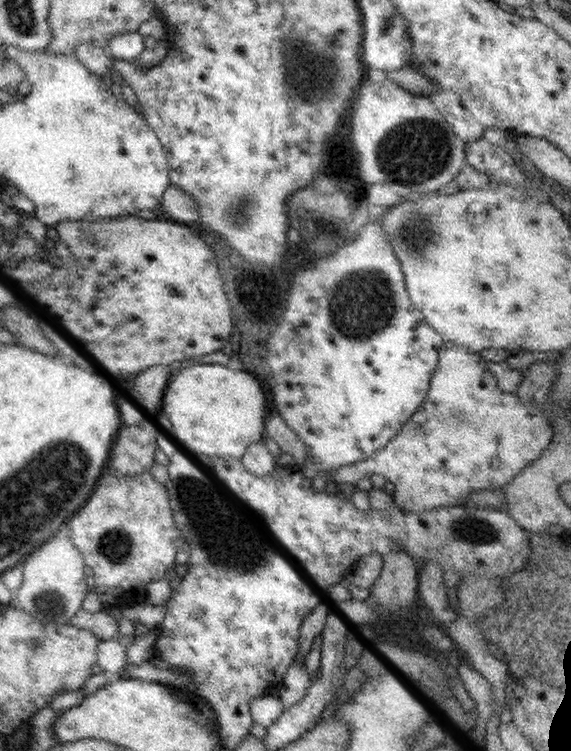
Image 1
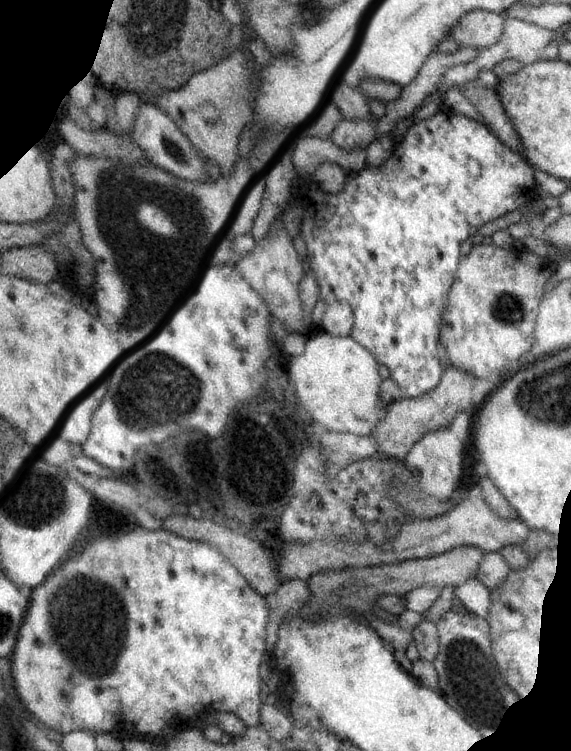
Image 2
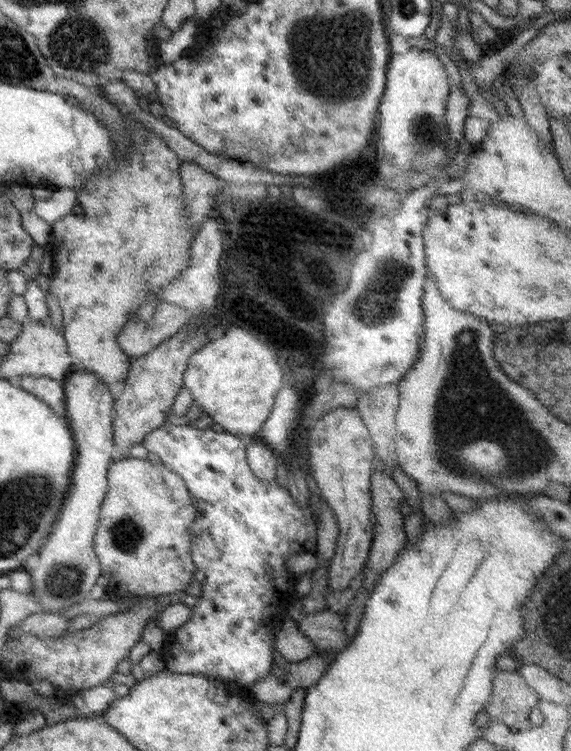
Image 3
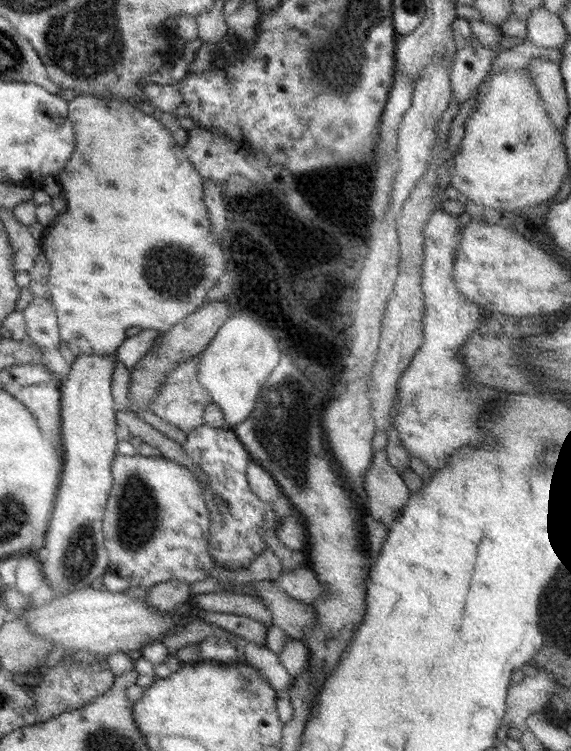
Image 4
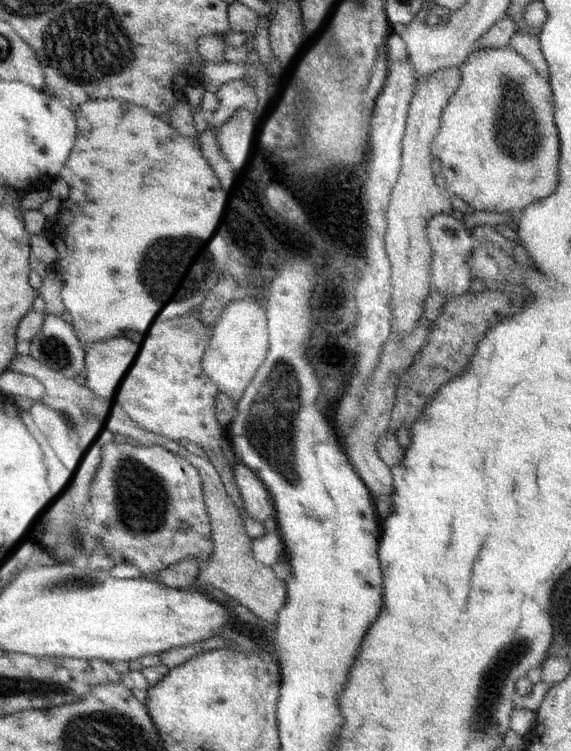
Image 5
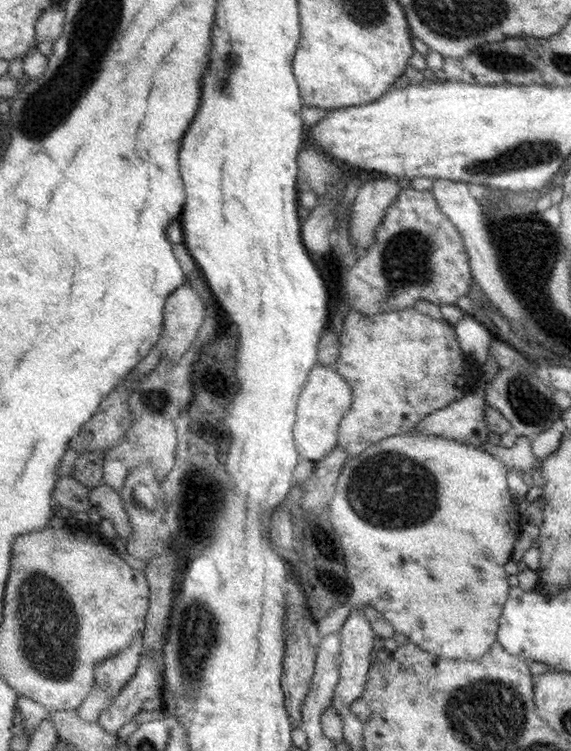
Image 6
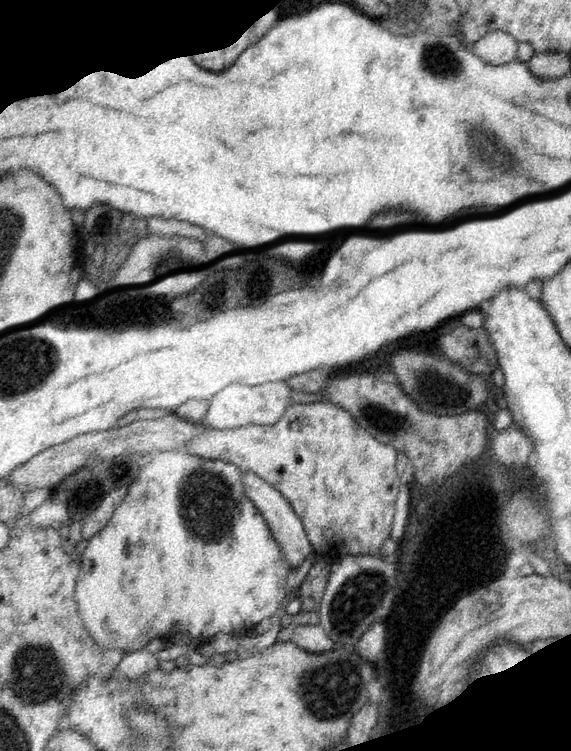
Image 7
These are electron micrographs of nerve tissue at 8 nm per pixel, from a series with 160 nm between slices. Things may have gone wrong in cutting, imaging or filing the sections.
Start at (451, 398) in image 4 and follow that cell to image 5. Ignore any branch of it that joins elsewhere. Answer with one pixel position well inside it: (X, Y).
(451, 242)

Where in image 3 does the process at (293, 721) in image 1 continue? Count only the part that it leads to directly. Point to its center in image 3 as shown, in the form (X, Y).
(339, 448)

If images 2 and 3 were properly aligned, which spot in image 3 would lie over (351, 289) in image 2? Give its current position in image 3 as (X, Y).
(266, 482)

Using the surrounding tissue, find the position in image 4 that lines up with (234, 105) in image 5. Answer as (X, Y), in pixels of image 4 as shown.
(218, 94)

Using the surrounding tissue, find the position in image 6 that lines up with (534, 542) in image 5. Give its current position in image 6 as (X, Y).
(38, 201)

